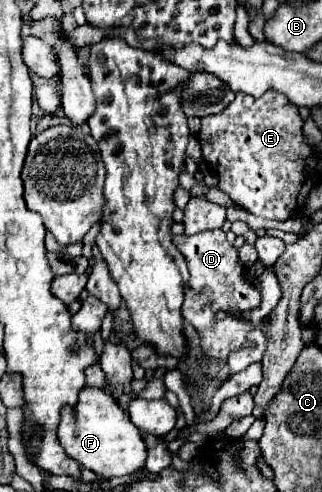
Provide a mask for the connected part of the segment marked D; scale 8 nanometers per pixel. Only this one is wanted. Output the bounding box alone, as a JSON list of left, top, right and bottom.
[173,230,261,362]

